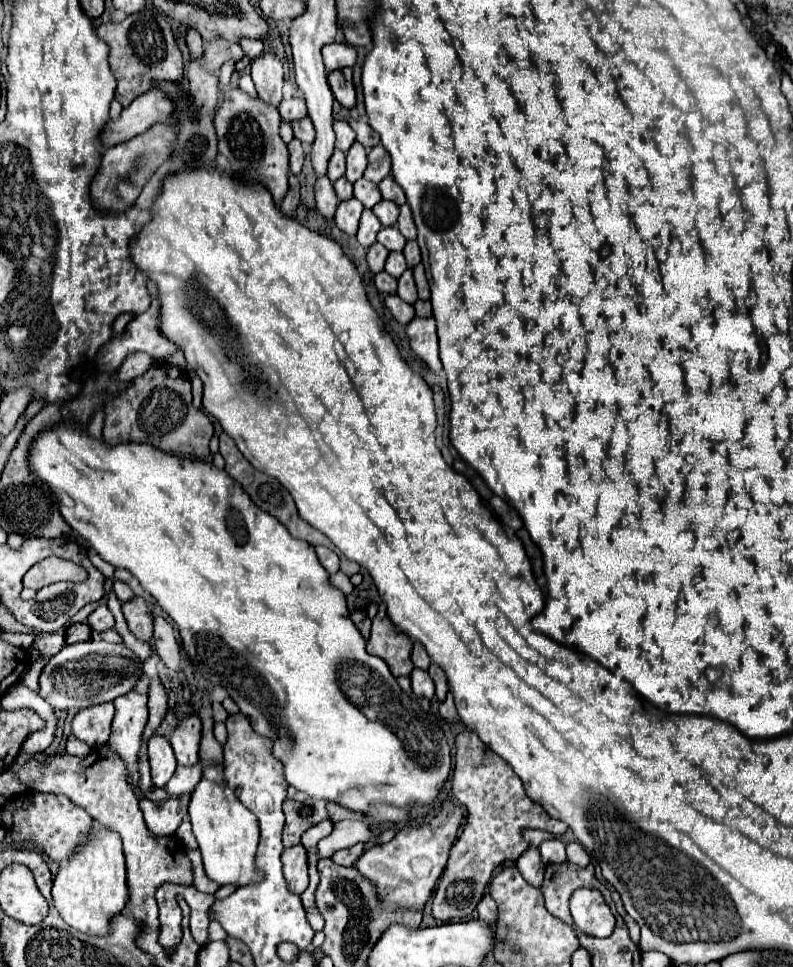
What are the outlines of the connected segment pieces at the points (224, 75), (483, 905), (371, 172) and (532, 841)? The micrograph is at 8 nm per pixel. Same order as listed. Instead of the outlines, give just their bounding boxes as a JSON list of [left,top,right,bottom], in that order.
[[219,62,234,94],[476,894,496,926],[364,144,390,184],[524,830,554,848]]

